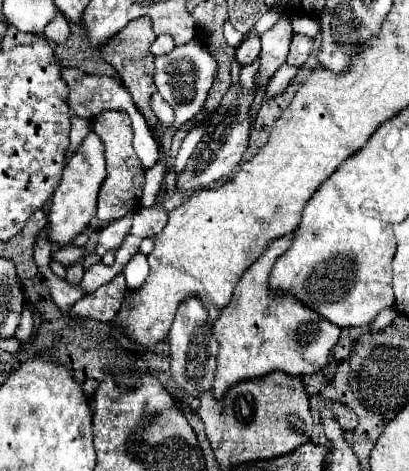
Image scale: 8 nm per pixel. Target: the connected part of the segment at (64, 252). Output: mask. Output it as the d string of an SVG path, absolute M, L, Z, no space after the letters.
M63 246L59 250L53 252L53 260L61 262L63 266L71 266L75 260L79 260L79 256L83 254L83 248L77 248L77 246Z

